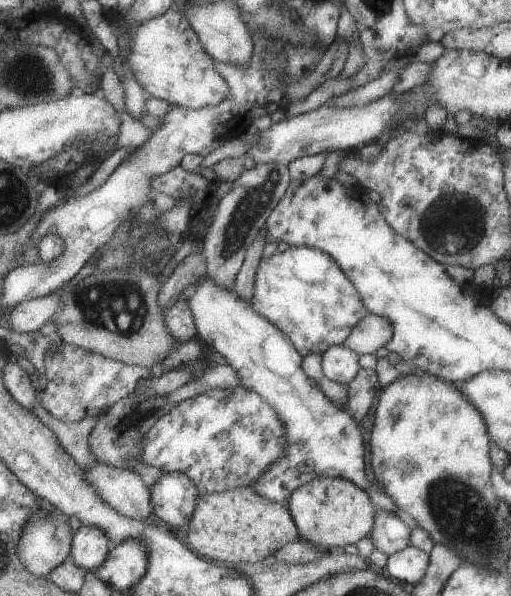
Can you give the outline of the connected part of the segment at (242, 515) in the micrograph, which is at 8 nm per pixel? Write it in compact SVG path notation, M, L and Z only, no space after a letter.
M238 487L221 493L202 493L198 499L193 518L189 522L188 541L191 549L194 548L200 556L211 561L218 560L231 566L234 563L257 563L266 556L274 555L282 546L301 540L302 536L287 505L271 501L259 495L252 487Z

